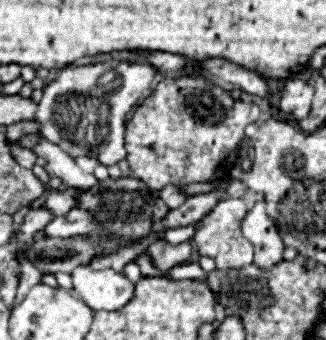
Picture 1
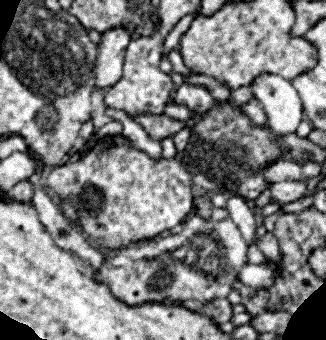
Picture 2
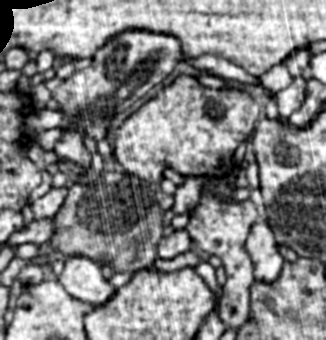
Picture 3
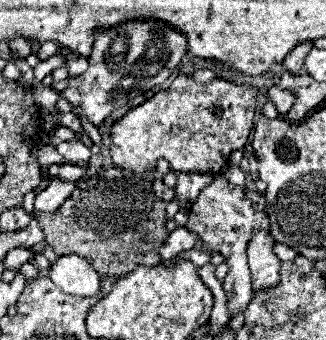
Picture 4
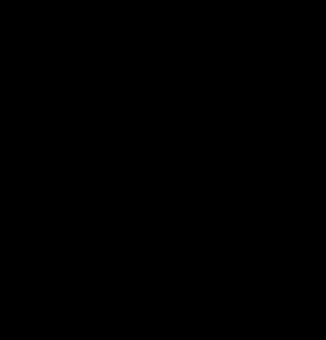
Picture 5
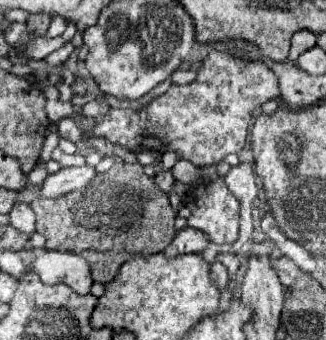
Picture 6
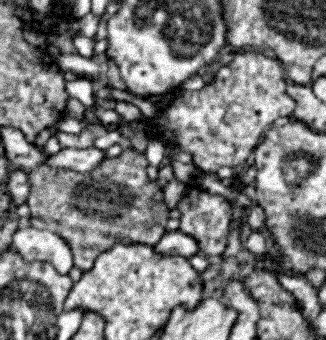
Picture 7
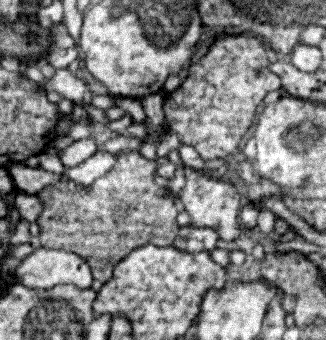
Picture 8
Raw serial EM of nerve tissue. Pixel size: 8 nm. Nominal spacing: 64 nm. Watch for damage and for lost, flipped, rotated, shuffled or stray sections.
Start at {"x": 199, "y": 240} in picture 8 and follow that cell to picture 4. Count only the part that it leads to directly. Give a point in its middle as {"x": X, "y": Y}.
{"x": 182, "y": 240}

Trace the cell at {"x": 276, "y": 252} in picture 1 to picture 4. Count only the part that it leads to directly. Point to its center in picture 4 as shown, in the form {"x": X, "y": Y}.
{"x": 264, "y": 265}

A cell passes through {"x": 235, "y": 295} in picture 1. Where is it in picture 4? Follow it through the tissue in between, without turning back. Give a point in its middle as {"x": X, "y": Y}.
{"x": 302, "y": 316}

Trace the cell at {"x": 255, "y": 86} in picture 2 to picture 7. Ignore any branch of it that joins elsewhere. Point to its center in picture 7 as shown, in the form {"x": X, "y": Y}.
{"x": 36, "y": 245}

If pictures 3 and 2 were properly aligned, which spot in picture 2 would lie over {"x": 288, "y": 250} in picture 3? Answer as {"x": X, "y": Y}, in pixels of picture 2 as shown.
{"x": 93, "y": 39}

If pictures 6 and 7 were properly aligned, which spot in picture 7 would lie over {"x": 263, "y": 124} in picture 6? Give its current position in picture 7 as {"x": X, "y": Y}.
{"x": 270, "y": 143}

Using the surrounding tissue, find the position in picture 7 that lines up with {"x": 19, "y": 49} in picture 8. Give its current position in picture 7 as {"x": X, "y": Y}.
{"x": 44, "y": 24}

